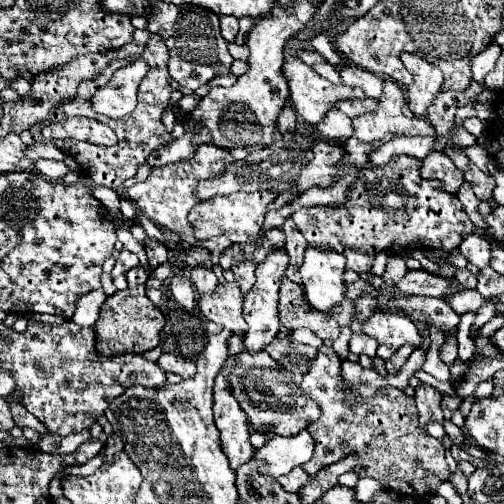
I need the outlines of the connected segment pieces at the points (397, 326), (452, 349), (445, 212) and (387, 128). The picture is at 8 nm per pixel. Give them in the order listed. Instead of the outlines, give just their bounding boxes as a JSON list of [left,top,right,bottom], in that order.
[[363,312,423,360],[441,330,457,366],[291,156,471,274],[353,80,435,142]]

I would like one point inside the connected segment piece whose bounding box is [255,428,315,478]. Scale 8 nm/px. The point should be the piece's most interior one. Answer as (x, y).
(281, 454)

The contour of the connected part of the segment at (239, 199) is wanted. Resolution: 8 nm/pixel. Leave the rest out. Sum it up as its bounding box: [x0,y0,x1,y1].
[189,190,275,244]

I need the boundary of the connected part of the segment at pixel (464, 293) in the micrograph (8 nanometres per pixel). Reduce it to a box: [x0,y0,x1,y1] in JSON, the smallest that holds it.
[445,290,485,314]

